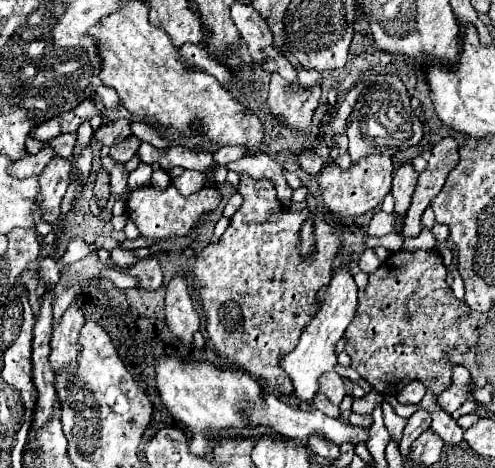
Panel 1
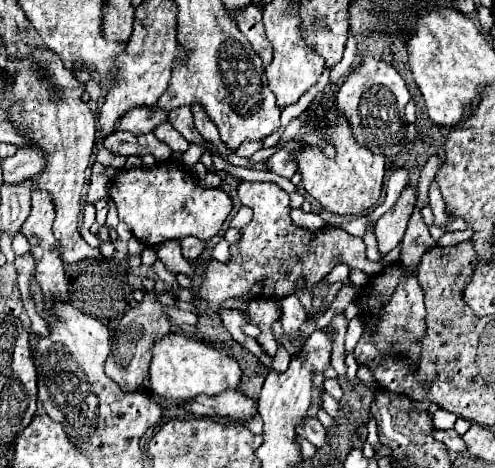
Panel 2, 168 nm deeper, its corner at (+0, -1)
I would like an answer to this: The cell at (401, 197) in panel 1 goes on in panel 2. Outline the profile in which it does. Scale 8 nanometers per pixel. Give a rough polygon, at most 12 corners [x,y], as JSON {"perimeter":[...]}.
{"perimeter":[[406,186],[390,212],[378,218],[374,234],[382,254],[402,242],[416,204]]}

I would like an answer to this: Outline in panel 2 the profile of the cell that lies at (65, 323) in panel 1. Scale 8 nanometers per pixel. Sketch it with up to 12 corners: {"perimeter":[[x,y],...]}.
{"perimeter":[[32,192],[22,234],[36,258],[36,282],[48,300],[68,302],[56,208],[48,192]]}

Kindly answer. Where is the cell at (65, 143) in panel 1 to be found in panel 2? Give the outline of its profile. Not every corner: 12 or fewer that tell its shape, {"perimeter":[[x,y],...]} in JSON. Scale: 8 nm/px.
{"perimeter":[[18,148],[4,160],[4,182],[22,182],[44,168],[44,152]]}

